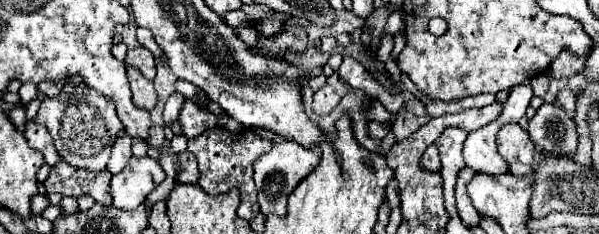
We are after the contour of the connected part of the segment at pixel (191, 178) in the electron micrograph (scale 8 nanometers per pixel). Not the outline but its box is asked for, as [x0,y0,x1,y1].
[178,152,200,184]

